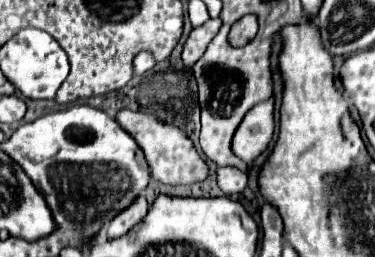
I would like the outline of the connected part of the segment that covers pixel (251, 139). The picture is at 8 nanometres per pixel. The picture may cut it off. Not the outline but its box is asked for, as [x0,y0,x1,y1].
[232,100,274,160]

